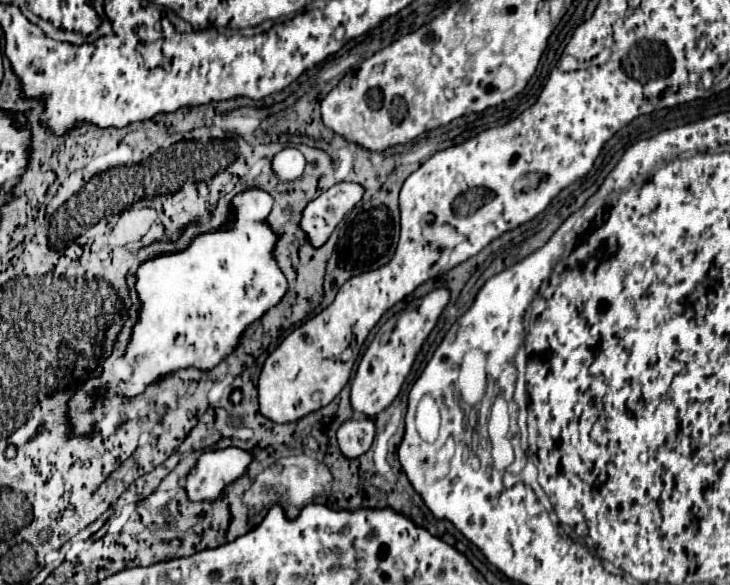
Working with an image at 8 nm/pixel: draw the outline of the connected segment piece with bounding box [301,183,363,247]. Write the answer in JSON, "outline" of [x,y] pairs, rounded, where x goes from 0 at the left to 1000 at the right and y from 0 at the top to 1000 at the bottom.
{"outline":[[[464,313],[426,344],[412,374],[415,395],[423,402],[429,422],[440,422],[473,364],[497,337],[497,320],[489,313]]]}

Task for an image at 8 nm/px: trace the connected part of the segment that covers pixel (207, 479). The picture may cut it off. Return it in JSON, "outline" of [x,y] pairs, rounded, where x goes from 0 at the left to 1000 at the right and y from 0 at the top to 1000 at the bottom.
{"outline":[[[319,762],[281,771],[253,819],[253,839],[262,856],[295,856],[303,839],[338,812],[347,774]]]}

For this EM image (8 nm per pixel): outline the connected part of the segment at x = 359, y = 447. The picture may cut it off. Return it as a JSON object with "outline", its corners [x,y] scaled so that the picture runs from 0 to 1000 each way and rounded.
{"outline":[[[484,713],[462,737],[462,754],[470,781],[489,785],[505,771],[514,744],[514,726],[503,713]]]}

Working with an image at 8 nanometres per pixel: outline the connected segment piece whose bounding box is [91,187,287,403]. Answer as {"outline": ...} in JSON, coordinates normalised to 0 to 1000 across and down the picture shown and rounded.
{"outline":[[[336,323],[316,340],[314,350],[314,385],[300,388],[289,398],[273,398],[264,405],[259,422],[251,429],[215,436],[196,446],[185,467],[185,497],[193,515],[188,552],[179,566],[168,614],[179,614],[182,638],[171,651],[160,651],[147,662],[127,668],[127,689],[149,675],[171,675],[177,682],[196,672],[204,658],[215,655],[223,644],[237,641],[245,631],[267,627],[275,634],[297,627],[311,607],[316,607],[336,562],[355,549],[368,528],[374,528],[393,497],[393,480],[388,463],[377,446],[377,395],[366,385],[366,371],[374,357],[374,337],[360,323]]]}

